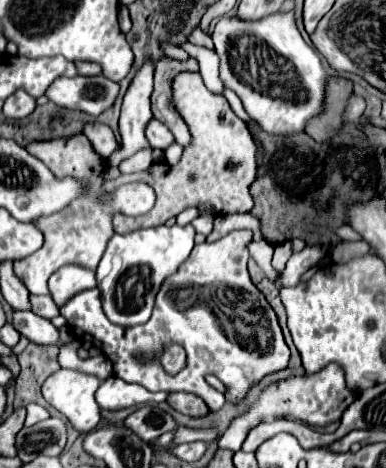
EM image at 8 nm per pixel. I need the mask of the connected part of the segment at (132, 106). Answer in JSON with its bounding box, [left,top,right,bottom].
[107,62,163,170]

